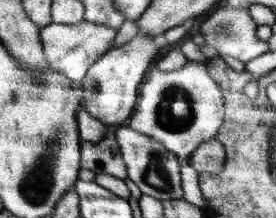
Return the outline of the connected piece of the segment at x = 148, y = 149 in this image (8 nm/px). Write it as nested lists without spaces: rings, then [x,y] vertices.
[[[129,126],[119,127],[114,135],[127,168],[126,179],[129,184],[136,185],[144,194],[152,196],[156,200],[165,201],[183,198],[181,164],[172,151],[167,150],[155,138],[132,130]]]

